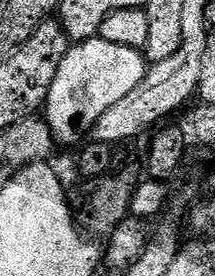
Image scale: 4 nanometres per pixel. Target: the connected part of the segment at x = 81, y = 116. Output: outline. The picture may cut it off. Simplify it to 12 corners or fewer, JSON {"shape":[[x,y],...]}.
{"shape":[[73,44],[42,110],[79,146],[142,83],[141,50]]}

